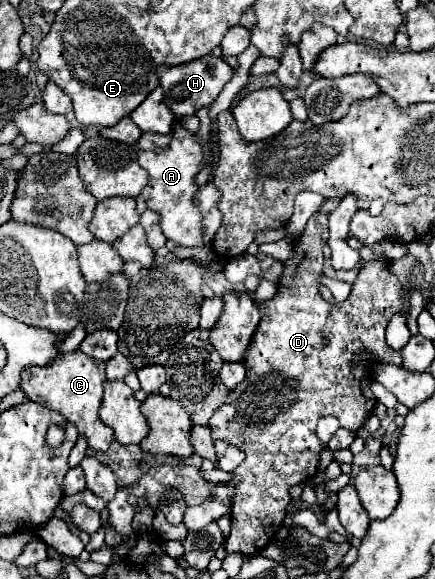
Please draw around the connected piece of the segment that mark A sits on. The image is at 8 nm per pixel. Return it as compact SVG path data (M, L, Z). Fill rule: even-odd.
M174 123L172 129L172 145L168 149L154 149L154 151L138 151L138 163L148 171L150 181L142 189L148 209L160 213L160 225L168 239L180 243L182 247L200 247L202 243L202 229L200 229L200 211L194 205L194 193L198 191L196 175L202 169L202 145L198 137L186 131L180 123Z

